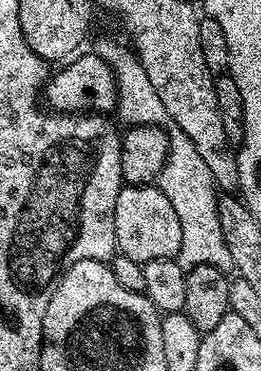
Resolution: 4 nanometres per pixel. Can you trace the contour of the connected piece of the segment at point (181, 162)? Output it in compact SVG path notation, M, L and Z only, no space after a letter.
M173 129L168 132L168 136L169 156L161 170L159 186L167 201L171 201L171 209L175 209L175 214L179 216L179 229L183 229L183 245L179 249L176 260L186 269L232 268L231 253L227 249L217 208L219 188L213 179L211 169L207 167L207 161L203 161L199 149L195 149L187 133Z

